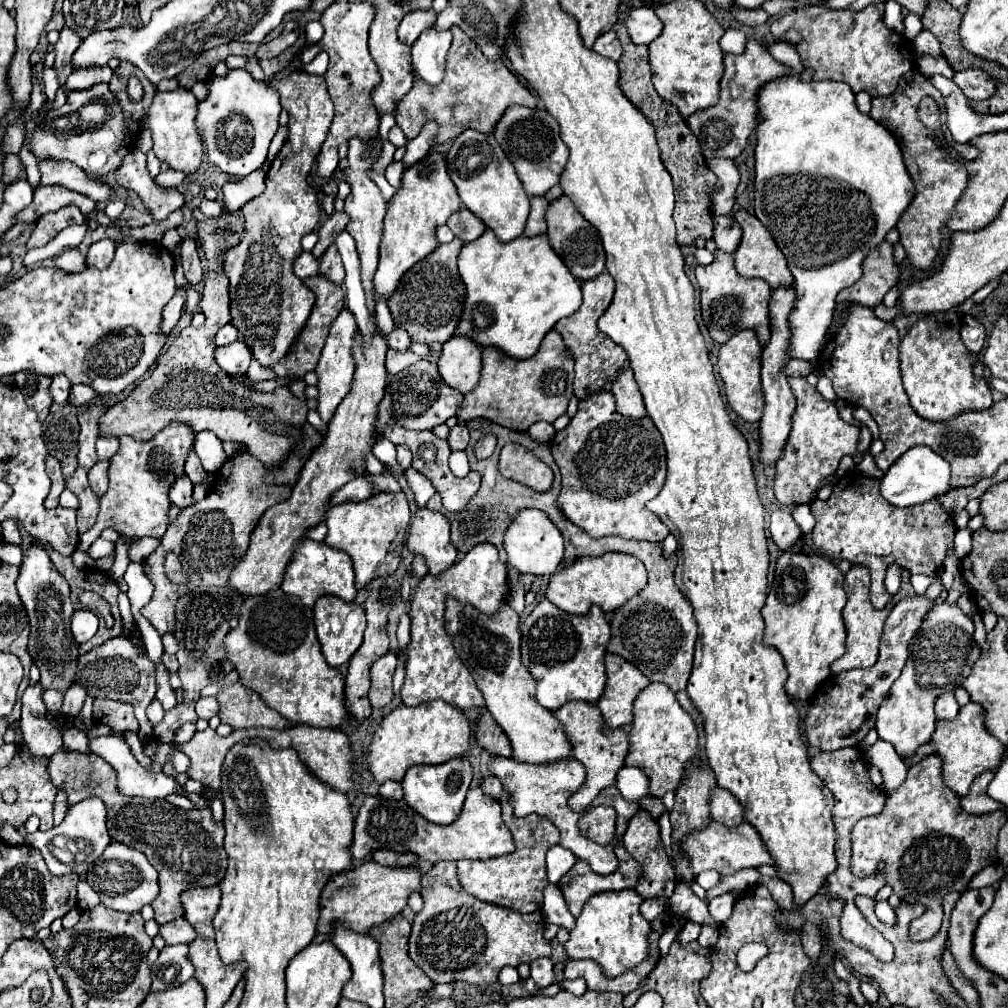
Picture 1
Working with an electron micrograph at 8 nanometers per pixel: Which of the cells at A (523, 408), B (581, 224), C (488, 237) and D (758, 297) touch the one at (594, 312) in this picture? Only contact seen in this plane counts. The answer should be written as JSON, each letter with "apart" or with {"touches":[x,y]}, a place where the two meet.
{"A":{"touches":[572,355]},"B":{"touches":[593,277]},"C":{"touches":[576,310]},"D":"apart"}

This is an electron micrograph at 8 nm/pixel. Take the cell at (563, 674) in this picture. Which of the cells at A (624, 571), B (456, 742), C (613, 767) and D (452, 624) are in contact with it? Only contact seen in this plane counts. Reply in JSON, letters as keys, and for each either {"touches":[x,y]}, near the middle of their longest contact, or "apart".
{"A":{"touches":[574,614]},"B":"apart","C":{"touches":[576,700]},"D":{"touches":[531,673]}}

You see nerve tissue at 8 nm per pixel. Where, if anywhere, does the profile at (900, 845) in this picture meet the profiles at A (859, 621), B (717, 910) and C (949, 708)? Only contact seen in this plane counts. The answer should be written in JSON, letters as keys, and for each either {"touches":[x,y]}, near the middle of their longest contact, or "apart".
{"A":"apart","B":"apart","C":"apart"}

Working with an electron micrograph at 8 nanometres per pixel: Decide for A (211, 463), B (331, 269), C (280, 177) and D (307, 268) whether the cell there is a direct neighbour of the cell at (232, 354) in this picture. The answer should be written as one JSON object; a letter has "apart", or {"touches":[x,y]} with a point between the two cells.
{"A":"apart","B":"apart","C":{"touches":[248,347]},"D":"apart"}

